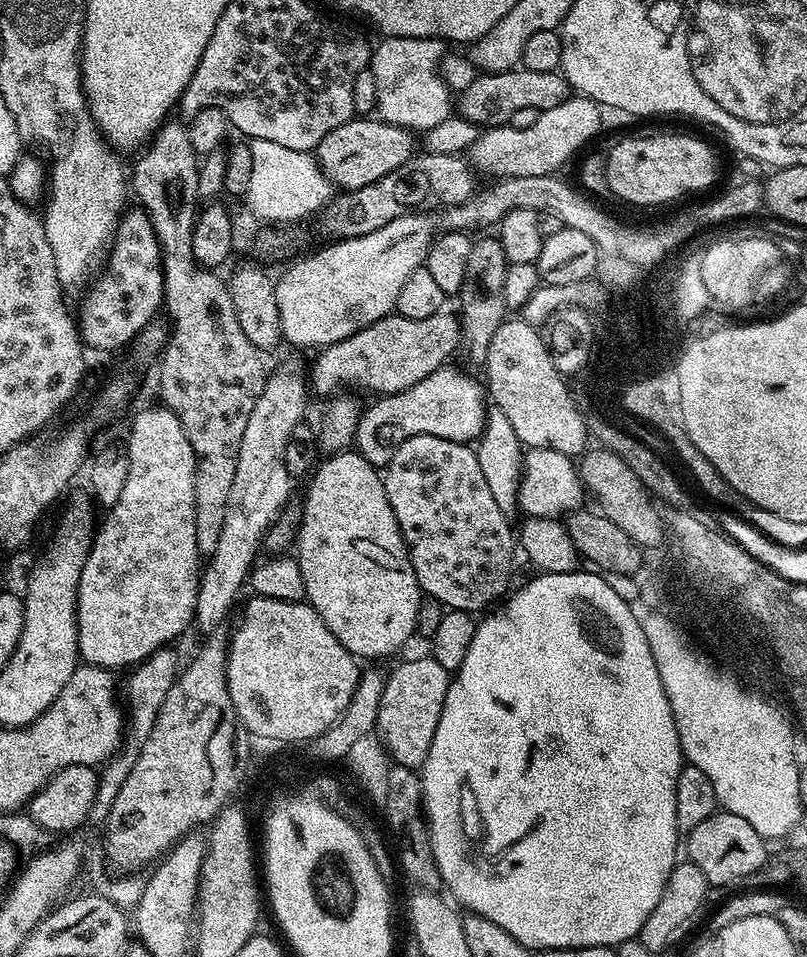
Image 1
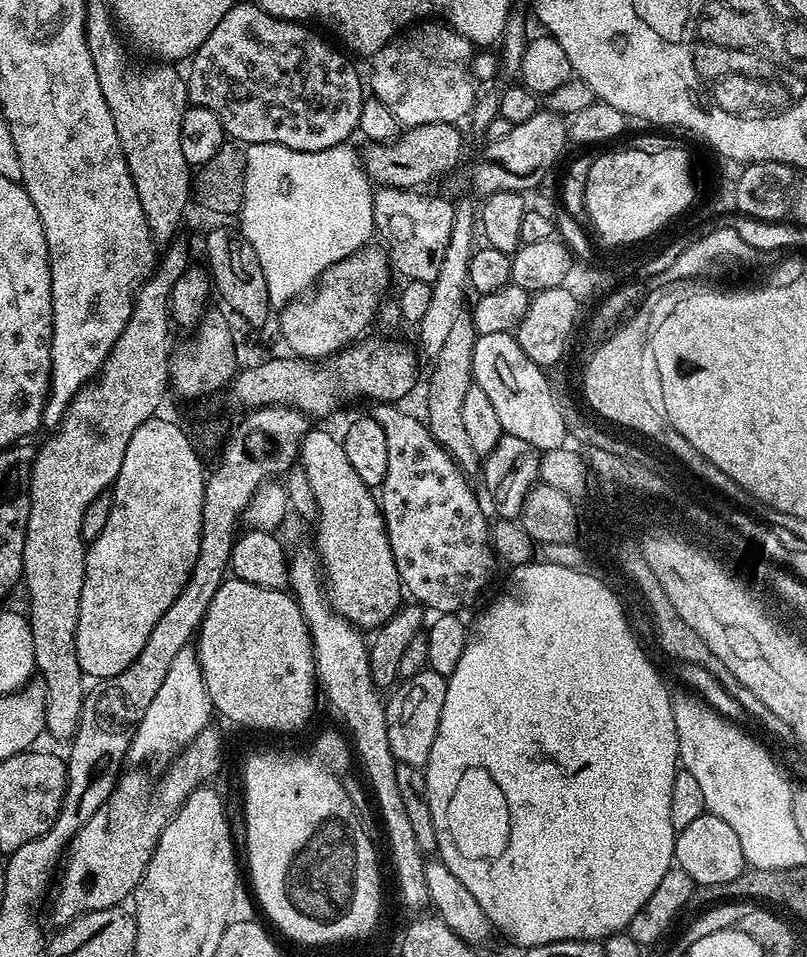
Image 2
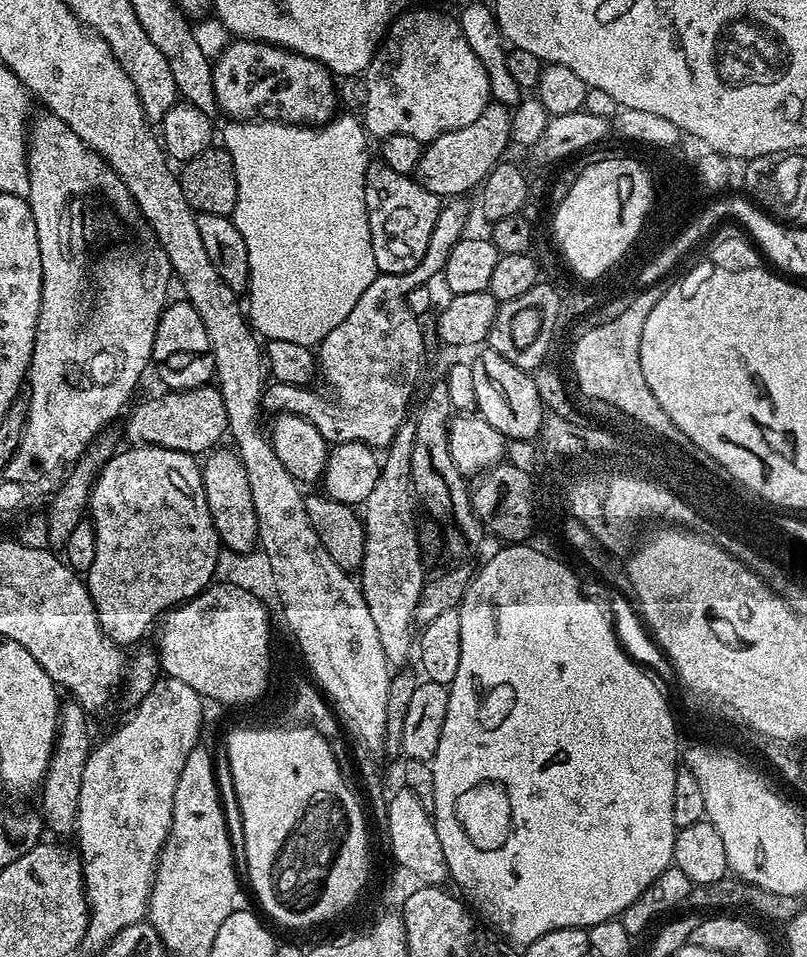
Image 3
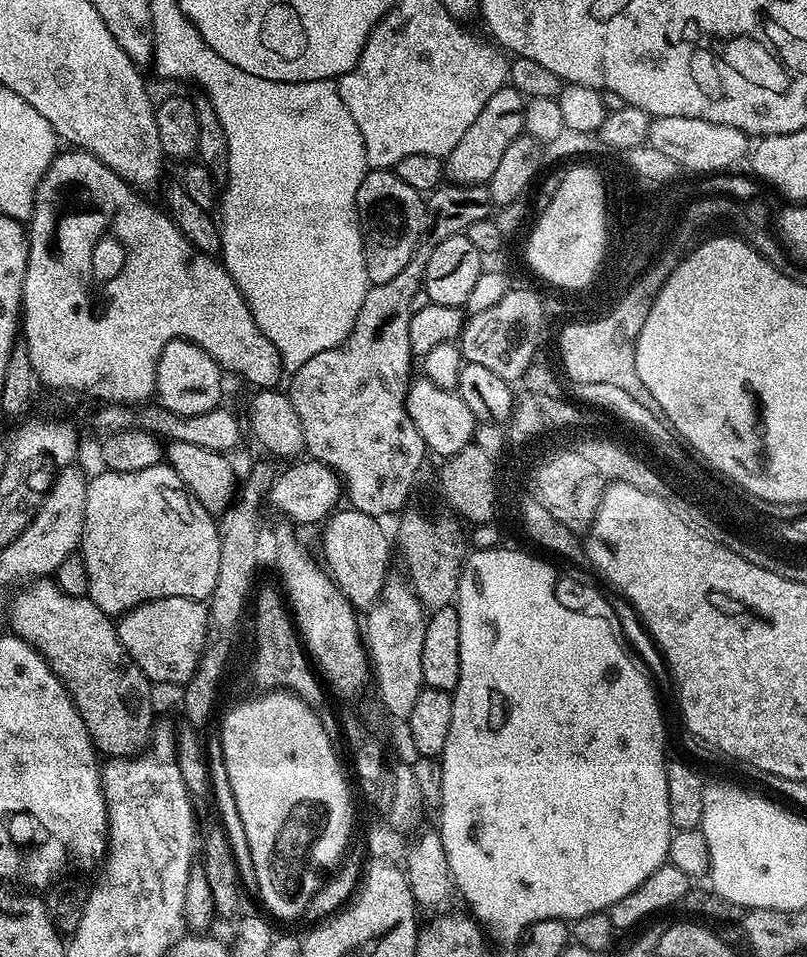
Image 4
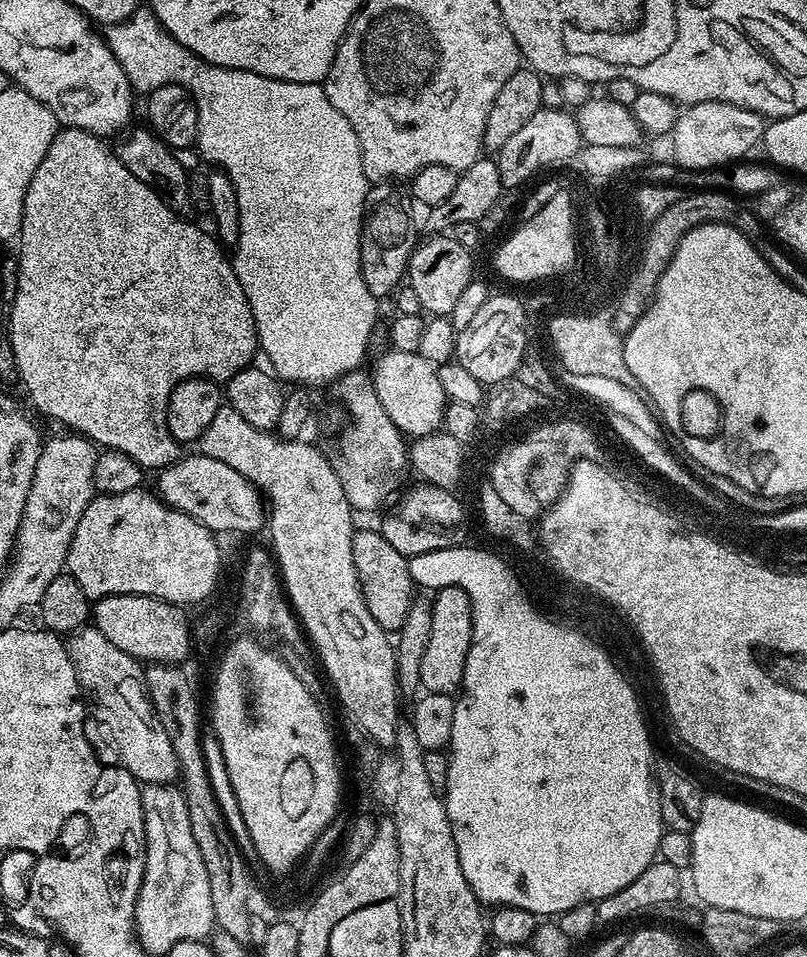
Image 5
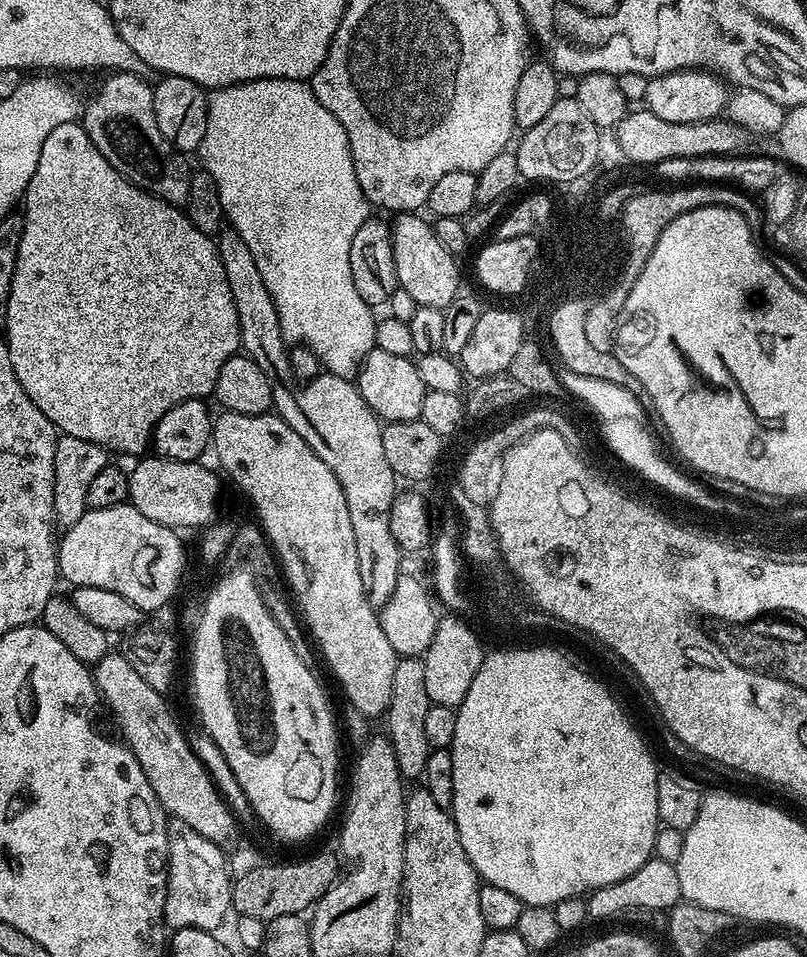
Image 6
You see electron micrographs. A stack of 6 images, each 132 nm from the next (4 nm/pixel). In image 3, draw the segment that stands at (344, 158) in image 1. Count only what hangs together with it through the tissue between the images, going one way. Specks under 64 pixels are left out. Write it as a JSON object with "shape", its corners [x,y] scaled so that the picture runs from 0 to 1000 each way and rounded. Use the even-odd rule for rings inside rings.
{"shape":[[[606,107],[592,127],[572,132],[568,136],[549,138],[543,144],[525,150],[525,159],[518,165],[513,187],[528,199],[546,207],[570,207],[600,191],[613,171],[621,170],[621,163],[633,144],[634,117],[621,109]]]}

